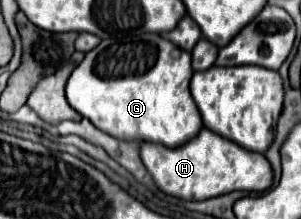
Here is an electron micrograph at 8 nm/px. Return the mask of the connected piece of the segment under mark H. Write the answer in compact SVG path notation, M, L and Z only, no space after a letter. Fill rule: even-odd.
M202 128L200 134L180 148L166 148L152 142L142 142L140 158L148 172L152 174L156 186L182 200L208 200L234 190L244 192L264 192L272 186L274 174L272 166L264 154L250 152L208 128Z

